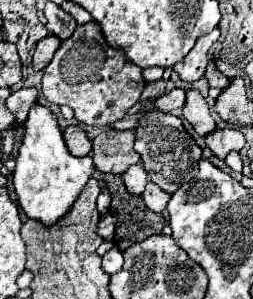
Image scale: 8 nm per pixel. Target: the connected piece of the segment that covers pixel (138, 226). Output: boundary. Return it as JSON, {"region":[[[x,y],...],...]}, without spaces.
{"region":[[[95,171],[93,175],[97,181],[105,181],[105,187],[111,193],[111,207],[109,211],[117,217],[115,229],[115,245],[125,251],[129,245],[139,243],[155,233],[161,233],[165,225],[165,217],[153,213],[145,207],[143,199],[137,195],[127,193],[121,175],[107,175]]]}

